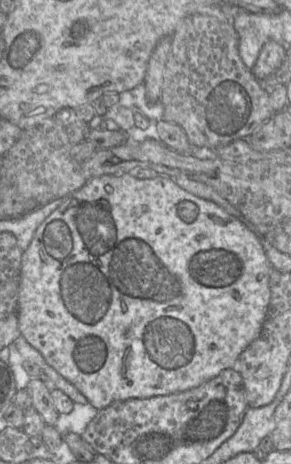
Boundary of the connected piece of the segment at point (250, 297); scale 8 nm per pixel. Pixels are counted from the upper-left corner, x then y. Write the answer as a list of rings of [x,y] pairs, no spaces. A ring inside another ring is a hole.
[[[129,173],[102,175],[88,180],[81,189],[72,195],[62,198],[66,198],[65,201],[38,226],[29,247],[22,253],[18,296],[18,327],[20,334],[32,347],[42,354],[51,367],[73,384],[87,398],[88,403],[98,410],[107,407],[115,401],[131,398],[151,398],[183,392],[217,377],[225,369],[236,368],[237,359],[241,352],[260,334],[270,302],[269,279],[271,270],[274,267],[271,265],[261,240],[256,233],[216,203],[200,198],[181,188],[170,176],[158,175],[155,178],[137,179]]]

